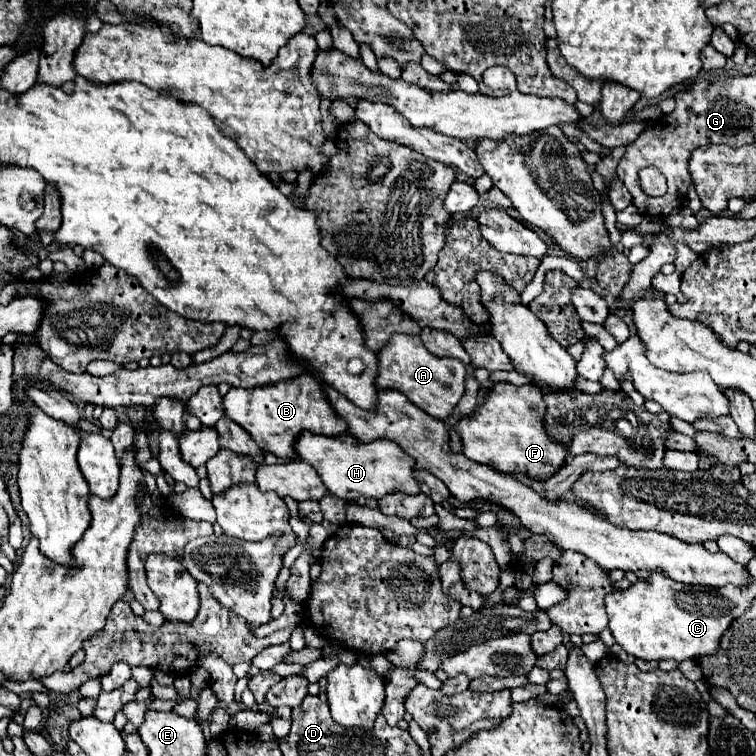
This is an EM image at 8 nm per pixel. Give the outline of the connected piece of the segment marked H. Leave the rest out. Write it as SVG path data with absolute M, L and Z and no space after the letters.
M305 431L297 439L295 449L299 451L297 455L301 461L317 469L319 477L323 479L331 495L337 495L341 499L357 499L357 497L381 499L397 491L403 495L421 493L419 481L415 479L415 461L393 441L363 443L349 433L343 433L339 437L325 437Z

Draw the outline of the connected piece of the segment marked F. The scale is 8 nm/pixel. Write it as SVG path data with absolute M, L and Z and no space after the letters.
M495 383L491 389L491 395L487 397L485 405L479 407L477 415L465 417L459 421L459 425L455 427L461 433L463 439L463 453L477 463L489 465L491 469L503 473L503 475L519 475L525 477L529 481L535 483L545 483L547 479L551 479L563 465L567 459L567 445L565 443L555 443L543 425L545 419L545 401L543 401L543 393L537 387L531 385L523 385L523 387L515 387L511 383Z

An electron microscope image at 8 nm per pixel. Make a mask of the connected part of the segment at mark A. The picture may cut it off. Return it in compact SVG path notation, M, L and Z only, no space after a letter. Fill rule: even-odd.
M395 333L379 353L379 377L375 381L379 391L401 391L411 403L435 419L447 419L465 393L465 365L459 359L439 359L425 349L419 337Z

